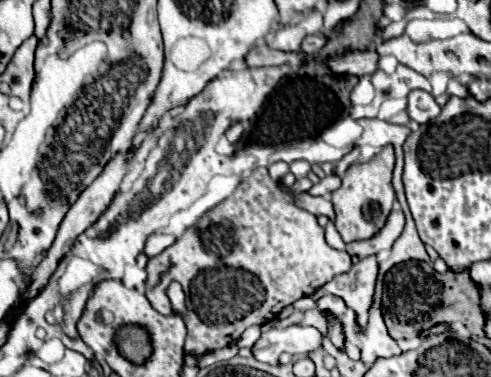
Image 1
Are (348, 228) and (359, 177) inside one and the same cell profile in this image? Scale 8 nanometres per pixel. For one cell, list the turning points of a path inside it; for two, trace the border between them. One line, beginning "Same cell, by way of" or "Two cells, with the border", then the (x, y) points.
Same cell, by way of (348, 203)

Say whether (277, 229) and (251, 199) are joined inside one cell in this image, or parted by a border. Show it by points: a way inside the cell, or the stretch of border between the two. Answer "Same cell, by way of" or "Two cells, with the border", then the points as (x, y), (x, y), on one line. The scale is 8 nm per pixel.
Same cell, by way of (266, 217)

